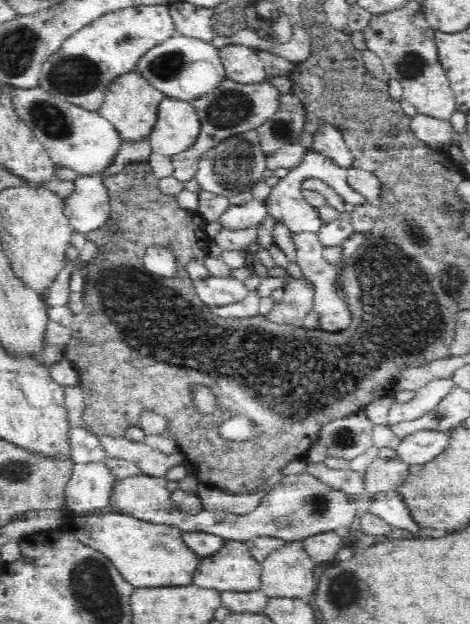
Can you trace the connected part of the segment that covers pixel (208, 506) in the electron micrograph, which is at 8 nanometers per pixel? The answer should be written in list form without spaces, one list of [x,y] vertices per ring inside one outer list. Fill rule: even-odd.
[[[198,481],[198,489],[194,492],[201,498],[204,511],[232,511],[246,513],[254,511],[259,502],[265,497],[268,484],[258,486],[256,493],[248,495],[228,494],[218,488],[208,487]]]

